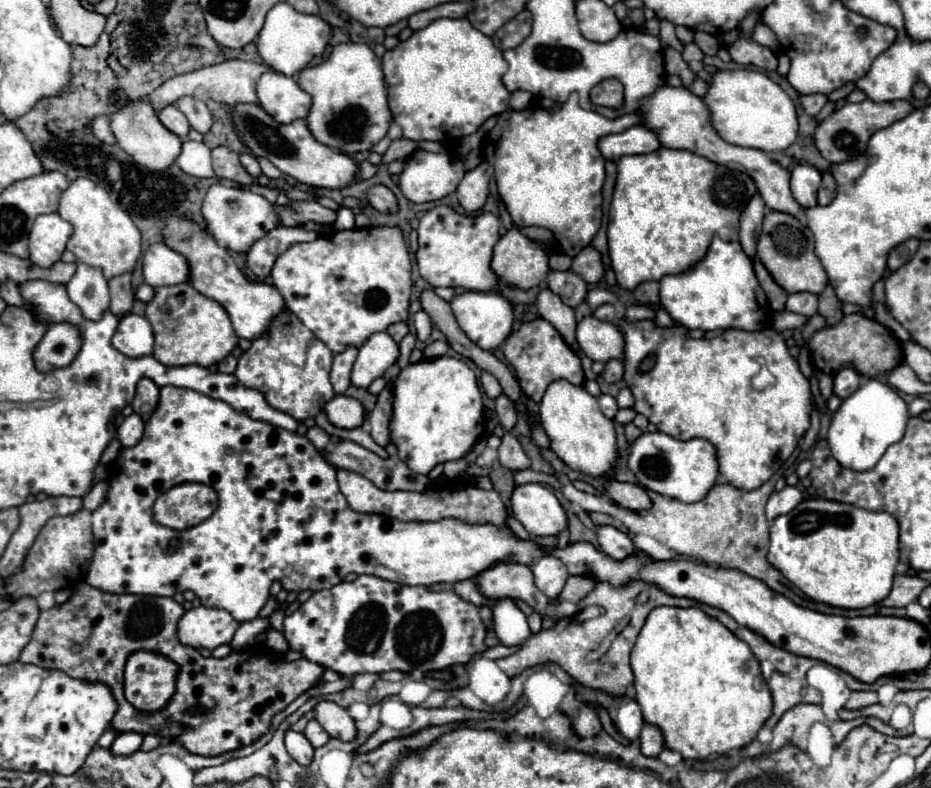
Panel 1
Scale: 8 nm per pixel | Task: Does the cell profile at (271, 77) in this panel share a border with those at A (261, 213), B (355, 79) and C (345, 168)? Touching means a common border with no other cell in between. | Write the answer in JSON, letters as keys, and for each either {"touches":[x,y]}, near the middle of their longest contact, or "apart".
{"A":"apart","B":{"touches":[307,94]},"C":{"touches":[275,119]}}

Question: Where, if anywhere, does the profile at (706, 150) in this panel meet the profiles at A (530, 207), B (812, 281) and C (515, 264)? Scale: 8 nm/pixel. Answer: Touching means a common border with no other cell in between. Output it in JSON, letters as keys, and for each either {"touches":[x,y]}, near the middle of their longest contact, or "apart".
{"A":{"touches":[642,115]},"B":{"touches":[783,212]},"C":"apart"}

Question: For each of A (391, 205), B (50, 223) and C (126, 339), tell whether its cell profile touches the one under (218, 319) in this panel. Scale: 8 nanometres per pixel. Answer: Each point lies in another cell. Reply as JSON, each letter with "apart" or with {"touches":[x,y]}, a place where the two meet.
{"A":"apart","B":"apart","C":{"touches":[152,333]}}

